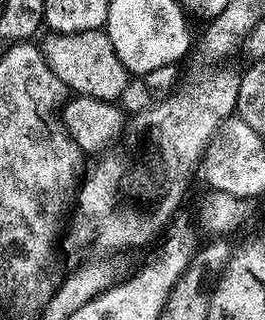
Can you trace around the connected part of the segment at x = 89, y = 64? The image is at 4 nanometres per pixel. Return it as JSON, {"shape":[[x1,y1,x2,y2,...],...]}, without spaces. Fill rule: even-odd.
{"shape":[[104,29,81,31,78,34,52,33,46,42,40,43,40,48,51,72,55,72,66,91,74,95,116,103,123,88,127,88,131,75,123,68,123,60,115,56,115,47,111,45]]}

